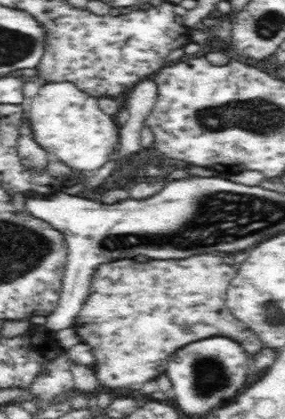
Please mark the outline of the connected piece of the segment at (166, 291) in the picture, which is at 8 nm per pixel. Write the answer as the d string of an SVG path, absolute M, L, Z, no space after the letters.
M200 254L180 260L147 260L140 264L132 259L113 260L100 264L90 280L90 294L76 317L73 326L80 341L90 346L98 366L95 372L99 388L122 390L126 386L144 384L162 374L168 356L182 345L212 336L226 337L249 354L263 349L258 337L246 329L228 309L224 308L224 294L230 280L236 276L240 263L225 264L223 254Z

